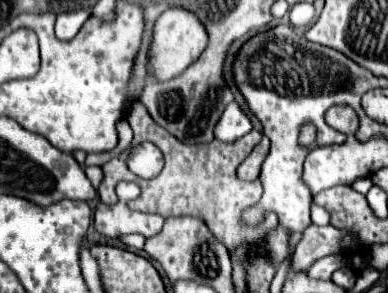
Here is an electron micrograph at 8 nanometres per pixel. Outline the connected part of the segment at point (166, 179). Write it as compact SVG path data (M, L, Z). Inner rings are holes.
M137 100L135 104L131 104L129 112L127 112L127 122L133 128L133 146L141 144L145 140L153 142L165 156L165 168L159 176L151 178L151 180L143 180L133 176L127 170L127 154L129 150L121 152L119 156L111 158L107 164L103 164L103 182L97 188L99 198L103 204L117 204L117 194L115 194L115 184L121 180L131 180L137 182L141 186L141 196L133 202L129 202L127 206L139 212L151 212L151 214L161 214L163 218L169 216L199 216L207 222L209 230L221 238L225 242L225 246L229 252L233 252L240 243L259 243L267 236L267 232L271 228L277 226L277 214L275 212L267 212L265 220L259 226L247 227L241 220L243 210L247 210L249 206L255 206L261 200L261 180L239 180L237 178L237 168L239 164L249 156L249 152L253 150L253 146L261 140L261 132L251 130L249 134L245 134L241 140L235 142L219 142L219 140L211 140L207 144L185 144L181 140L177 140L175 136L171 136L165 128L157 126L155 120L149 116L147 108Z

